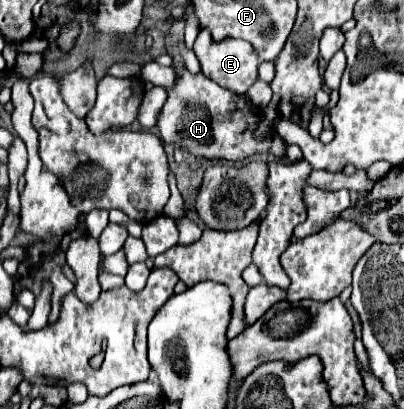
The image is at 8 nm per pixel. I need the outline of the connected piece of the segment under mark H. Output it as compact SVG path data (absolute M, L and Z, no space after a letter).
M177 70L175 88L169 90L169 98L159 114L157 128L161 140L179 144L193 156L203 158L225 158L225 160L241 160L255 152L269 152L273 156L283 156L285 142L273 132L263 142L253 138L253 124L247 120L237 120L237 94L219 88L213 80L205 78L203 74L189 74L189 70Z

